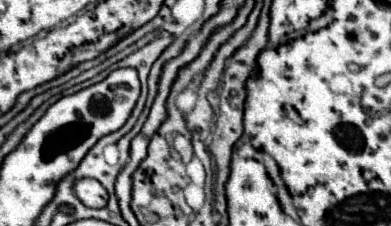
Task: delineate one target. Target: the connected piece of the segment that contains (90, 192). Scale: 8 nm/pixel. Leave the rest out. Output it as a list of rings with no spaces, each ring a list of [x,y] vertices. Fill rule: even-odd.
[[[80,178],[80,180],[76,180],[74,182],[74,194],[88,208],[104,208],[104,204],[108,200],[106,190],[100,188],[100,182],[92,180],[92,178]]]

